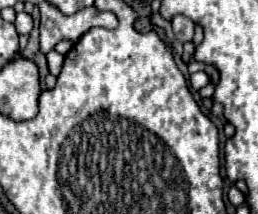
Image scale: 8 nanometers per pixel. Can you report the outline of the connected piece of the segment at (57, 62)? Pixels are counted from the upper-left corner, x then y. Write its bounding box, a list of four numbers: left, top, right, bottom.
[46,50,64,76]

